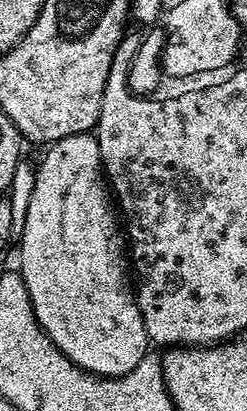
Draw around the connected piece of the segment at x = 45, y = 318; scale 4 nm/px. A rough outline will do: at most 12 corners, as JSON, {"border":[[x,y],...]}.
{"border":[[90,132],[35,169],[19,261],[41,327],[118,379],[149,342]]}

